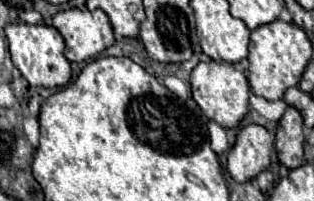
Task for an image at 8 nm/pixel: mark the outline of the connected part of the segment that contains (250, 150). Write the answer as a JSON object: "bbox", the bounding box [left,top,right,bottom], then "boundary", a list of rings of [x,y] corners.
{"bbox":[227,125,273,181],"boundary":[[[247,125],[239,131],[227,155],[227,171],[235,181],[251,181],[271,167],[273,139],[261,125]]]}

